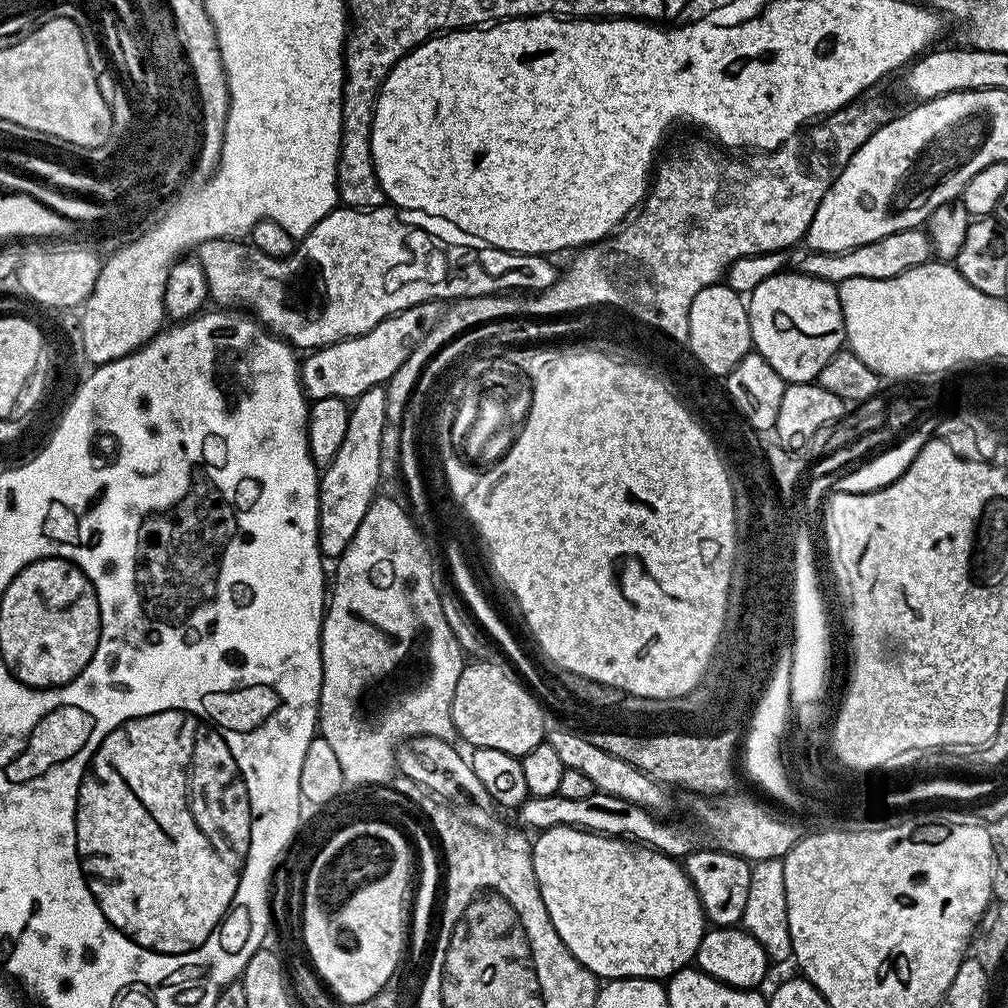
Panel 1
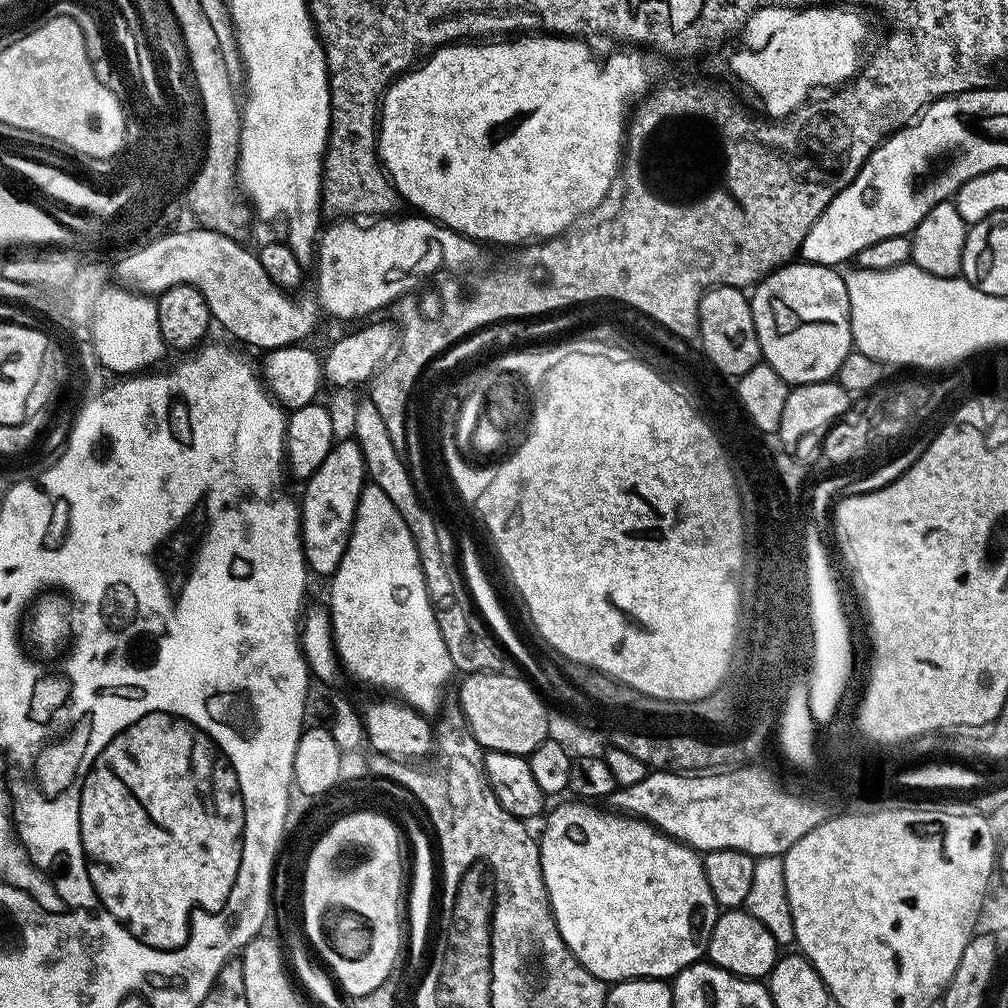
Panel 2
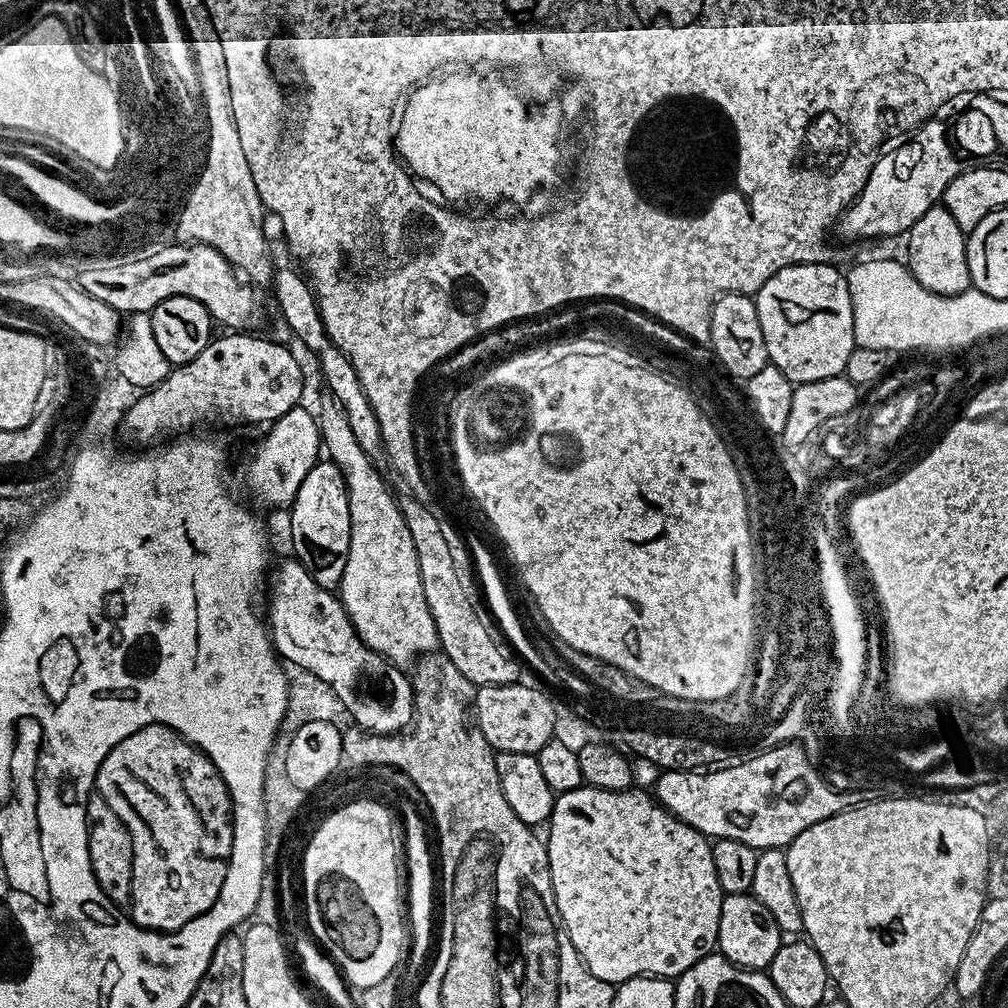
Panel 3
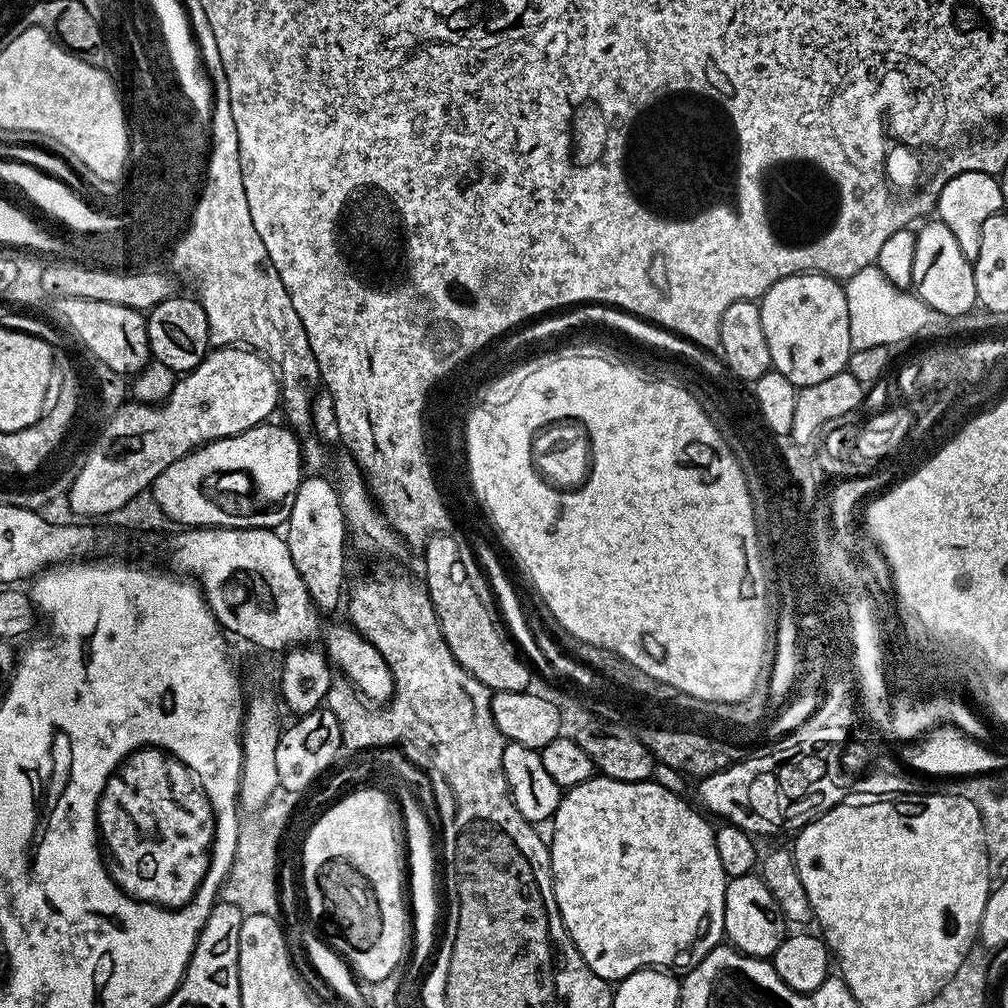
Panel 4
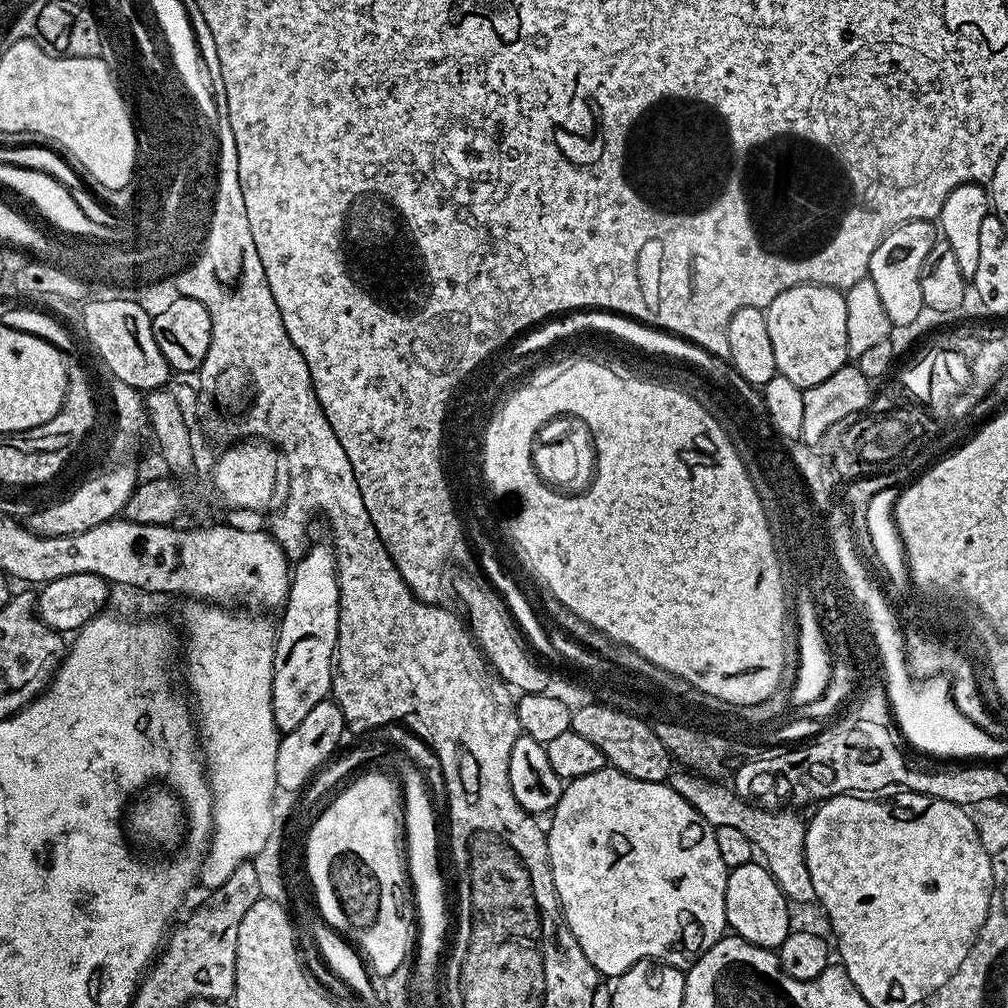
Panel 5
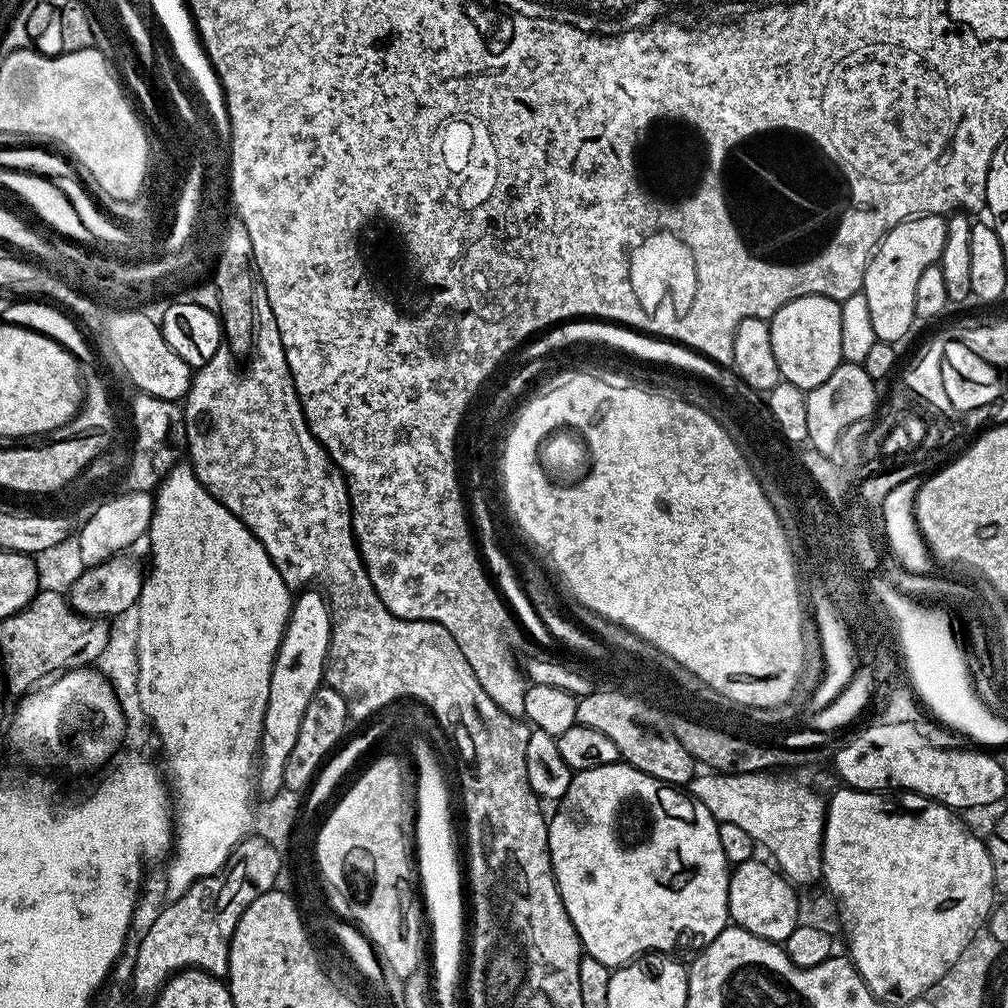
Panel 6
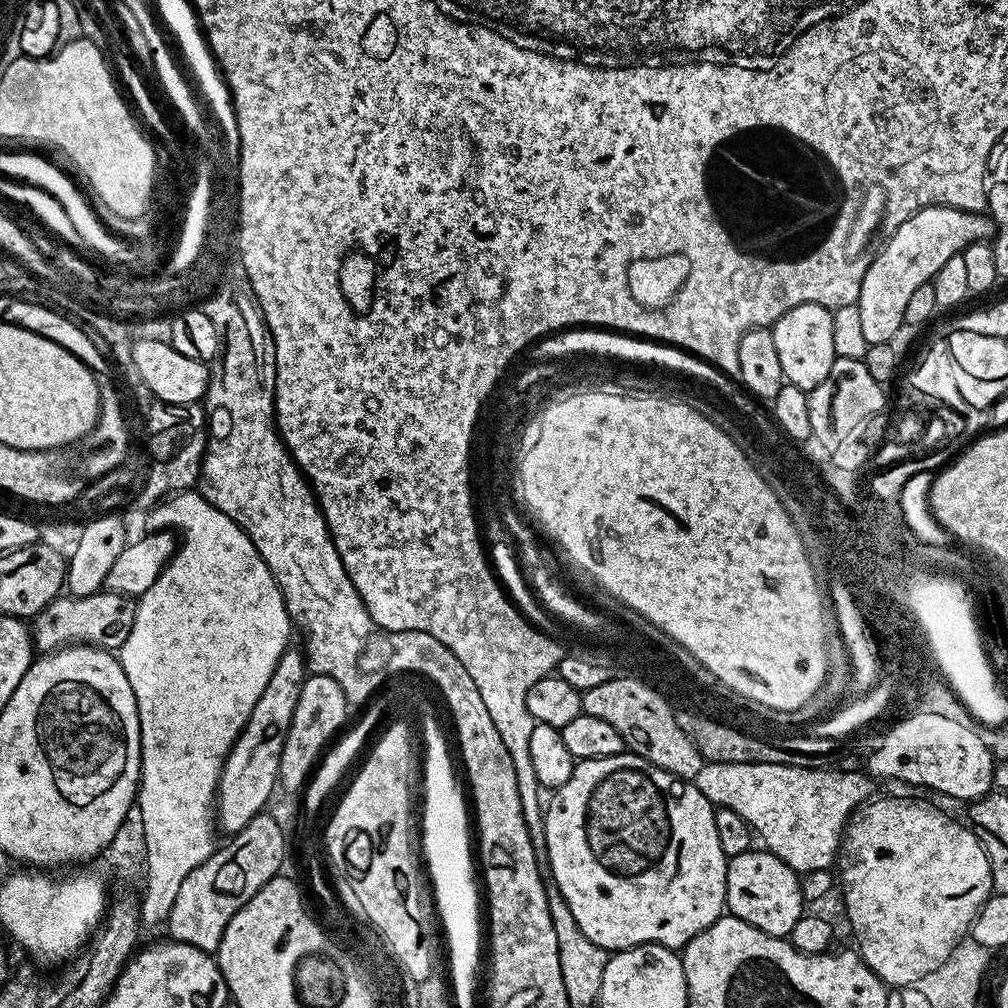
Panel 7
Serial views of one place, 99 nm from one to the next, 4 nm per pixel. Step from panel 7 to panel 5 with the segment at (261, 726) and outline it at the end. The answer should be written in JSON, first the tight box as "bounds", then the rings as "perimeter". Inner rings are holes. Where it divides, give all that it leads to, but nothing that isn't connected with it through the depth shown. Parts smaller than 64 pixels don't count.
{"bounds":[272,547,340,733],"perimeter":[[[313,547],[295,561],[290,572],[288,599],[282,605],[284,617],[278,620],[276,633],[276,649],[274,650],[274,686],[272,687],[272,705],[274,706],[274,722],[281,733],[294,730],[318,706],[318,702],[329,699],[332,691],[332,674],[336,655],[336,639],[338,638],[338,622],[340,621],[340,583],[338,582],[336,553],[331,547]]]}

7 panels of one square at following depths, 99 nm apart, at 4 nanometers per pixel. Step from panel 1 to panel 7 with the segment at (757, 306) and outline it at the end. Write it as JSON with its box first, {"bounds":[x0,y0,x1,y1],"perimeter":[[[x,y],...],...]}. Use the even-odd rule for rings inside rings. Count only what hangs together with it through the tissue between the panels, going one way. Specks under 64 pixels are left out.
{"bounds":[771,304,836,393],"perimeter":[[[803,304],[794,306],[794,310],[782,314],[782,318],[778,318],[771,327],[774,347],[777,348],[778,358],[782,362],[785,381],[798,386],[806,393],[820,385],[822,378],[830,374],[830,366],[834,366],[836,361],[832,314],[833,309],[817,304]]]}

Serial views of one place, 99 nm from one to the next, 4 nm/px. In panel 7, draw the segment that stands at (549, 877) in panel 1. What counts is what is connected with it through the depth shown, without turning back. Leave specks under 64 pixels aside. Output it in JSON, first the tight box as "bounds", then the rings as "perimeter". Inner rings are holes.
{"bounds":[544,750,729,950],"perimeter":[[[625,750],[610,758],[594,758],[582,760],[570,774],[570,782],[555,789],[551,793],[552,801],[547,801],[544,814],[544,848],[548,852],[546,864],[552,867],[552,880],[555,891],[562,894],[562,898],[570,906],[570,914],[574,914],[574,922],[598,946],[609,950],[633,948],[635,944],[661,944],[663,948],[673,950],[683,949],[702,930],[706,930],[725,915],[726,882],[728,881],[729,857],[724,855],[722,842],[718,842],[718,826],[716,825],[716,808],[698,790],[695,783],[679,780],[674,774],[646,762],[646,758],[634,756]]]}

